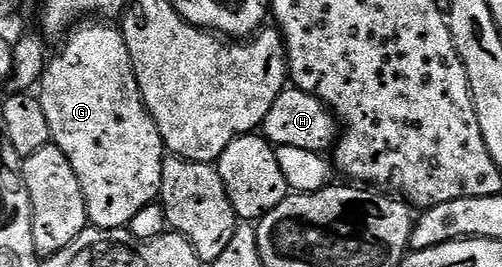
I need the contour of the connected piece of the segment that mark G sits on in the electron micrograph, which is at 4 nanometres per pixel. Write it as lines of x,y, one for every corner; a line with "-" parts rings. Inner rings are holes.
92,19
73,28
64,43
60,54
57,57
55,54
47,62
38,86
42,111
46,111
46,120
50,122
51,144
59,147
62,155
70,159
70,167
74,167
74,175
78,175
78,183
82,183
89,222
97,229
131,226
134,215
160,196
166,156
164,140
160,138
158,127
142,99
132,56
124,42
124,34
117,26
115,29
112,23

